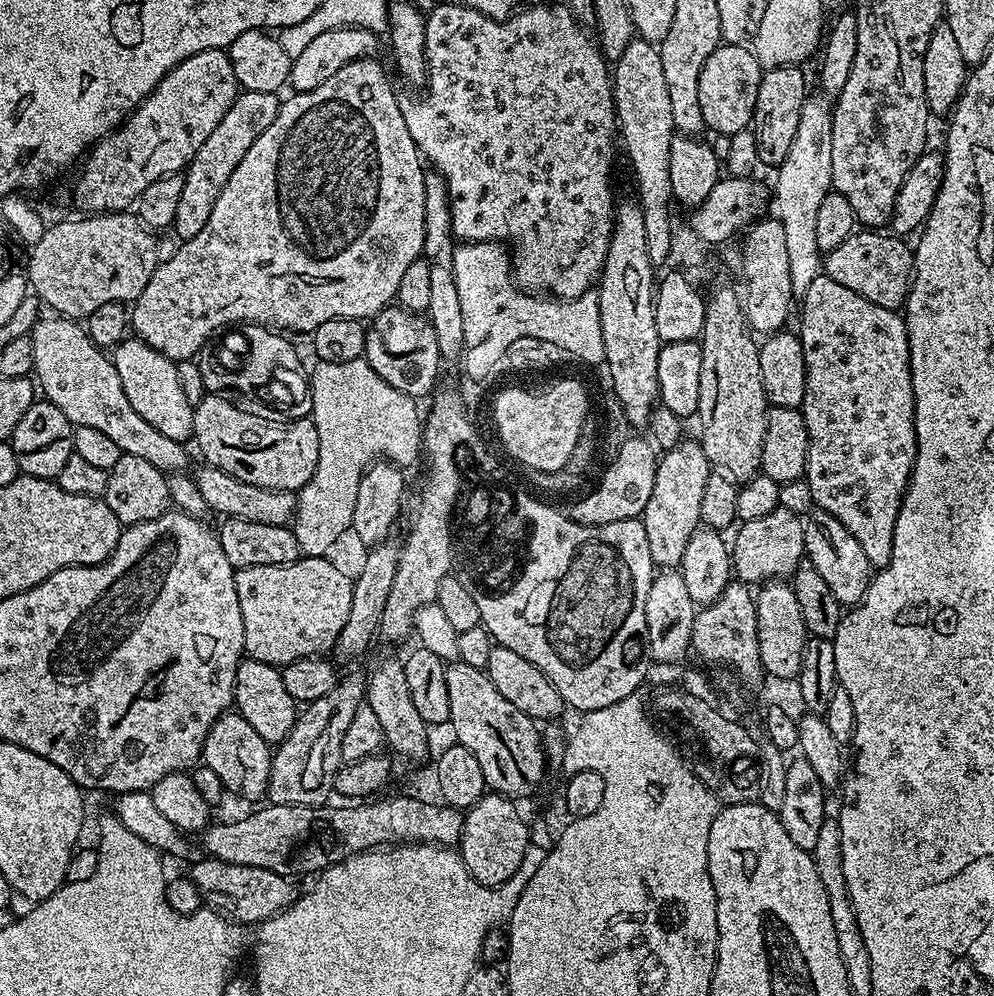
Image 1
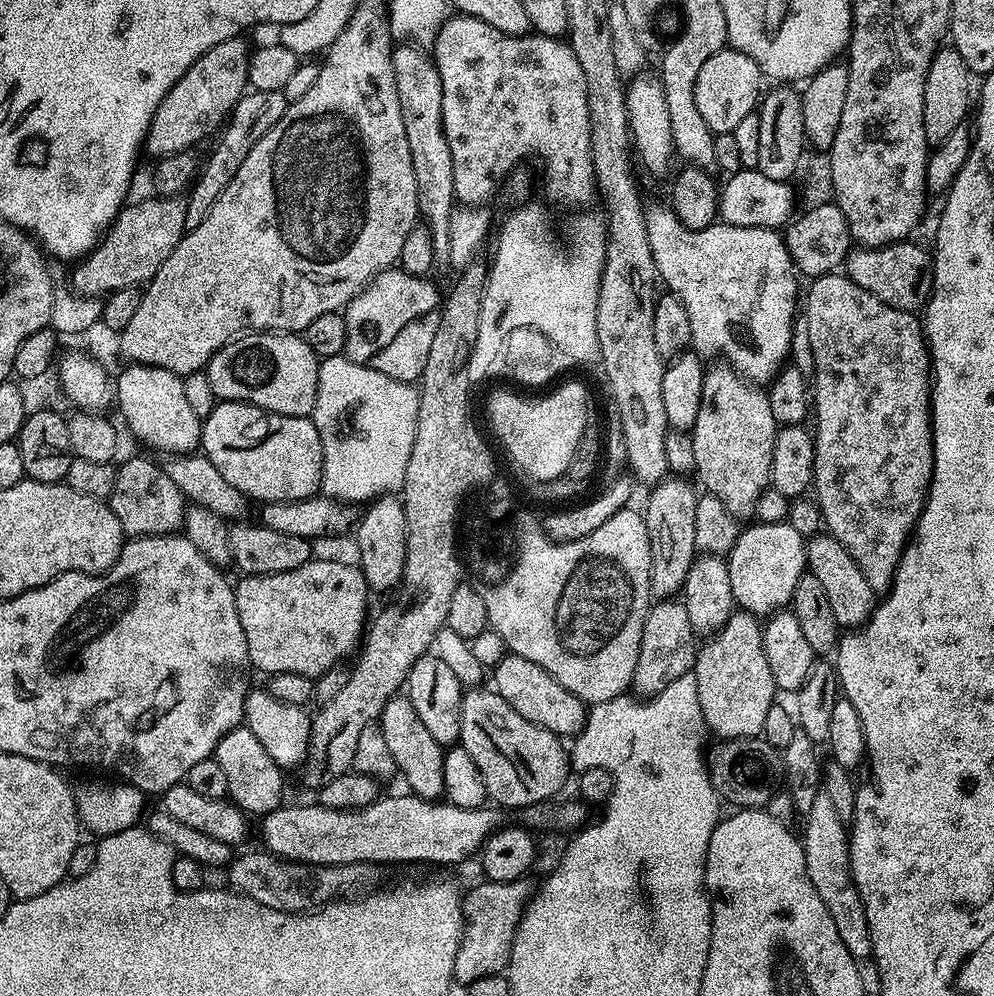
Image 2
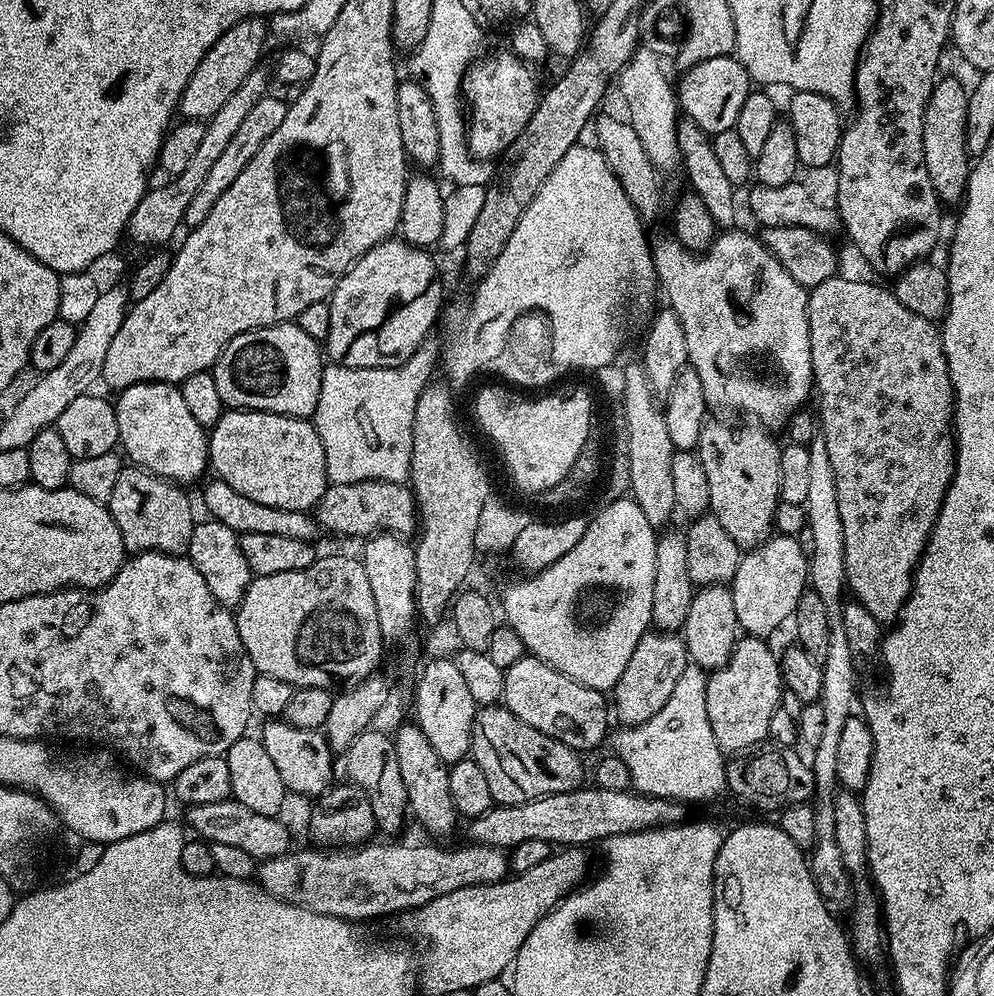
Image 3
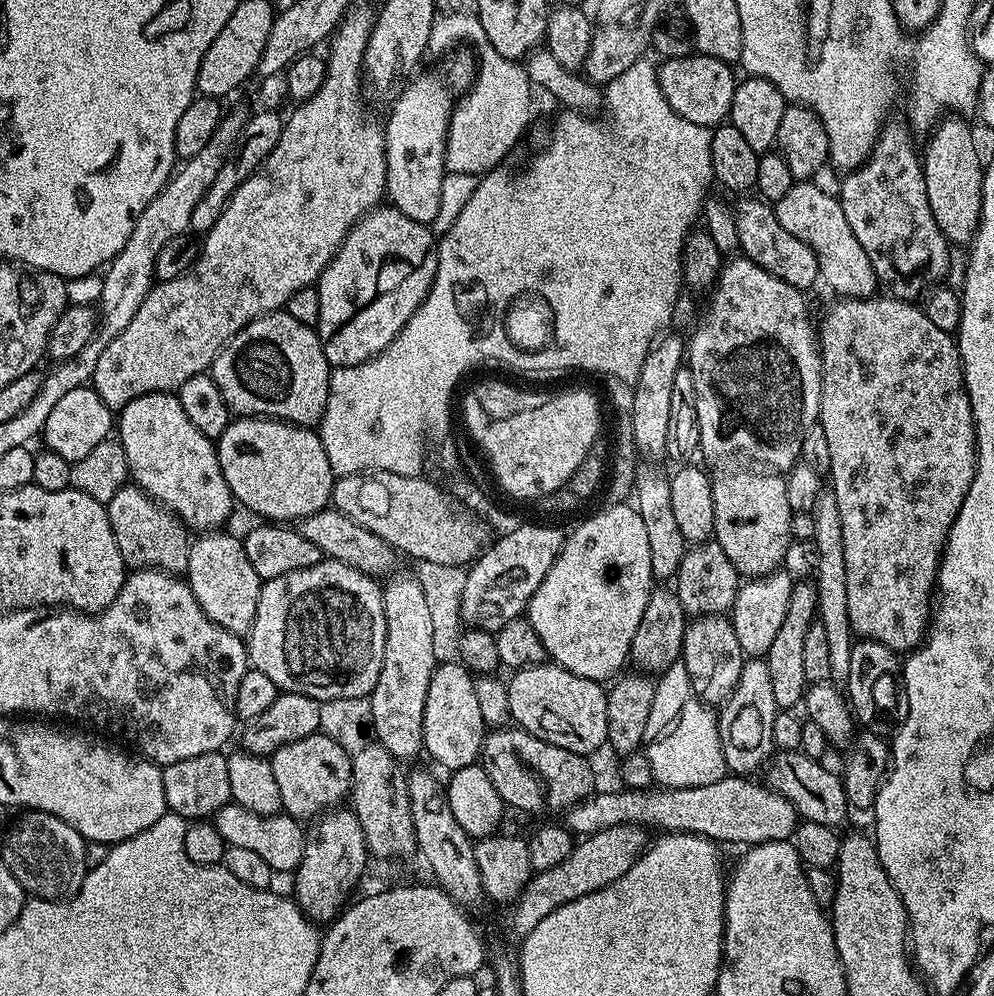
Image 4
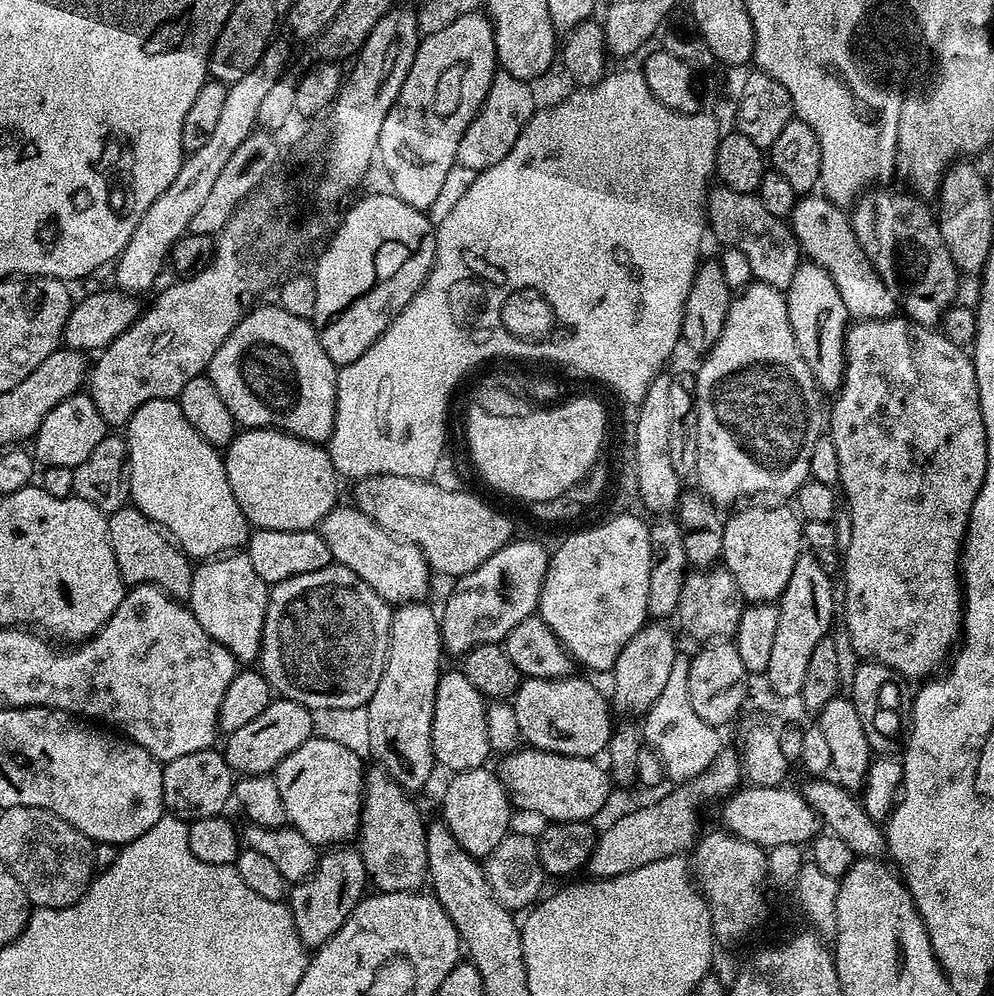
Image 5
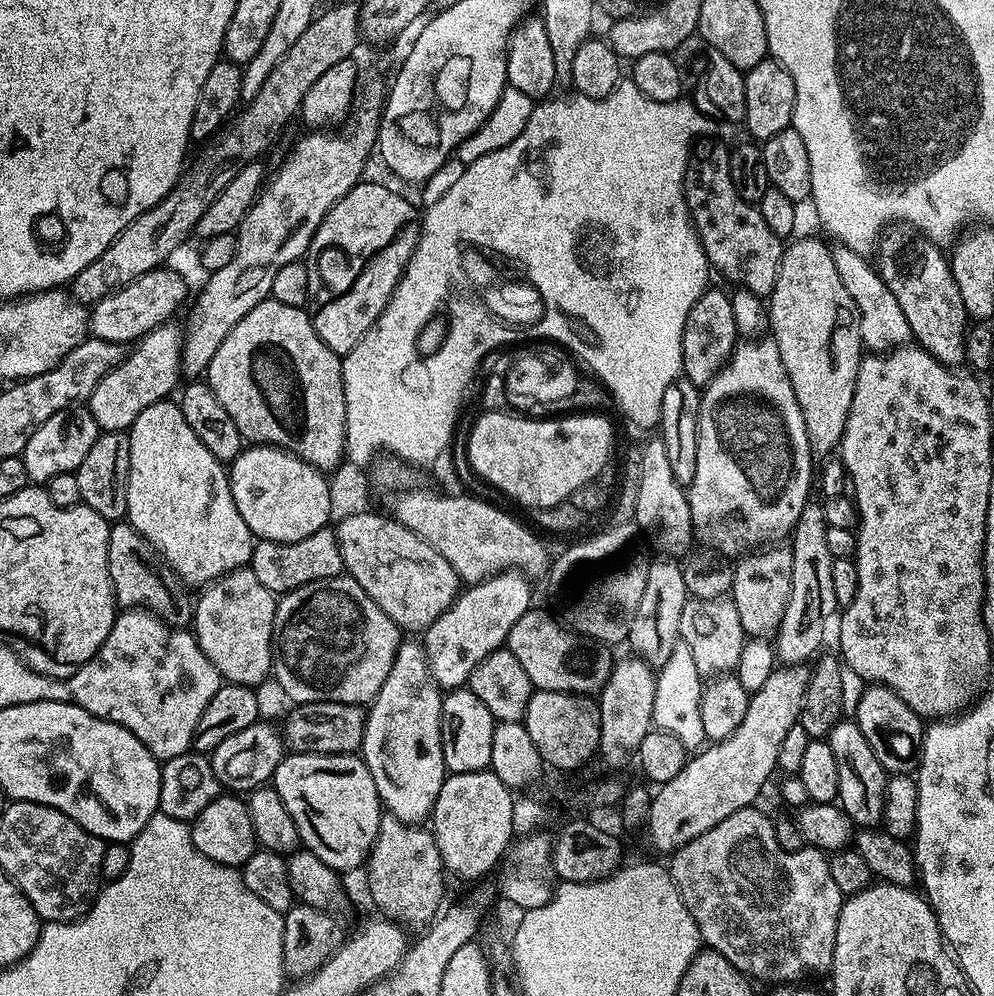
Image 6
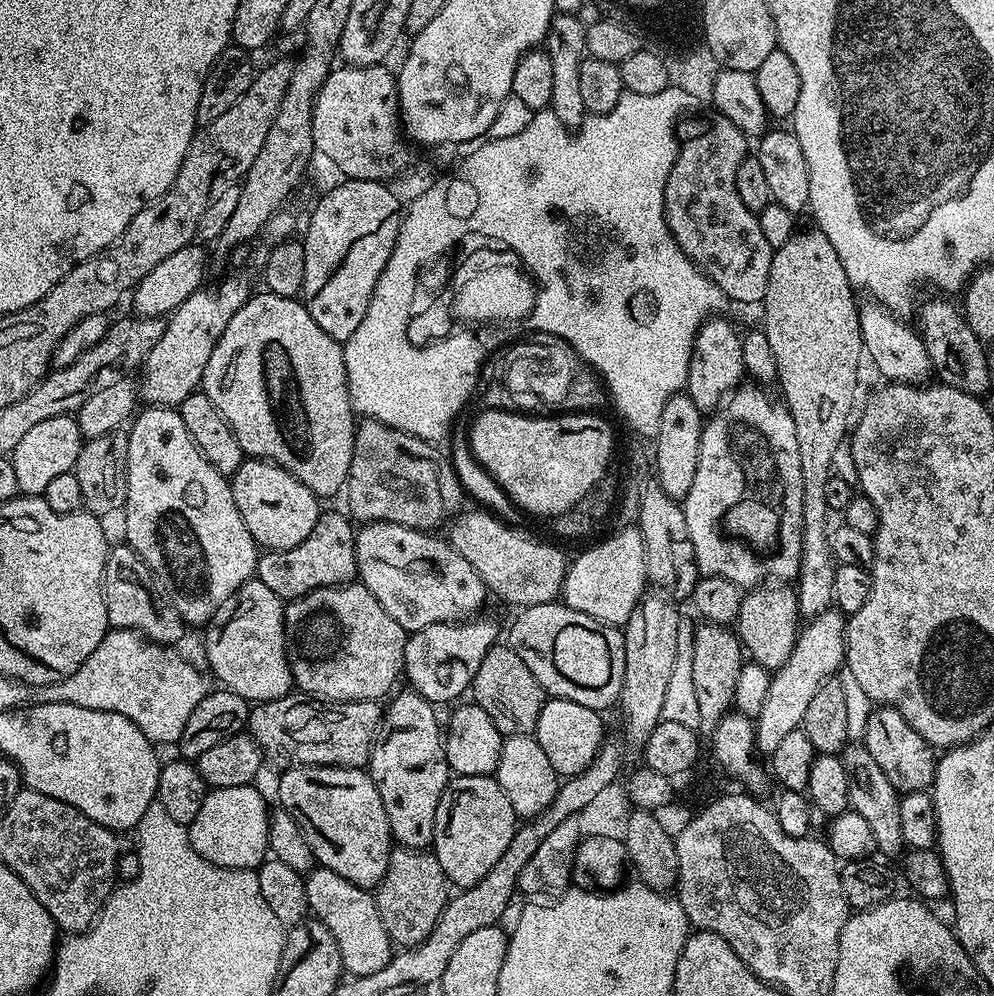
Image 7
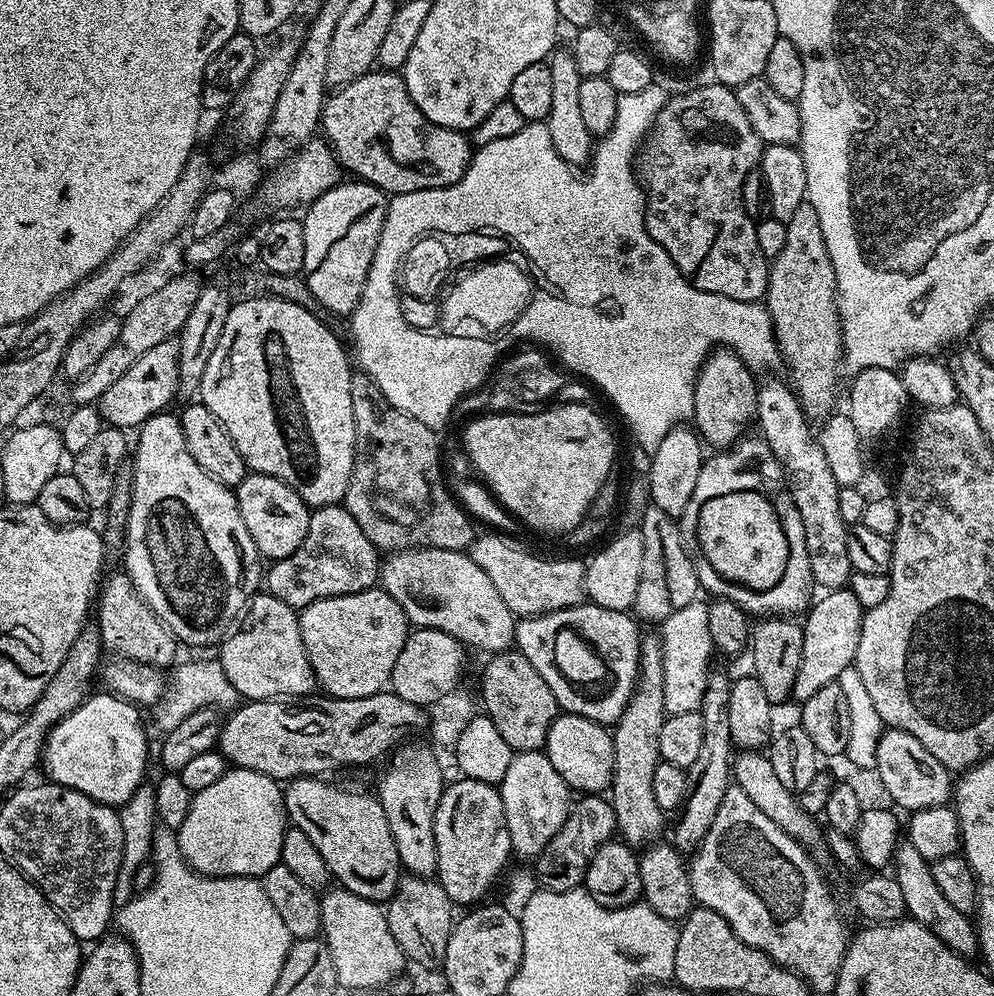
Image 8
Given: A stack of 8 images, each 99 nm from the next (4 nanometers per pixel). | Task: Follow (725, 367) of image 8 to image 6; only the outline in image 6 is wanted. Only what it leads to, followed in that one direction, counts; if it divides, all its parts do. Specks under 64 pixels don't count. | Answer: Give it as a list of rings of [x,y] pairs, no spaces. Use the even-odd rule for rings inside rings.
[[[716,286],[709,287],[694,302],[694,306],[690,306],[690,314],[686,314],[686,326],[682,334],[683,379],[694,382],[694,386],[701,390],[707,388],[727,364],[737,343],[731,295]]]

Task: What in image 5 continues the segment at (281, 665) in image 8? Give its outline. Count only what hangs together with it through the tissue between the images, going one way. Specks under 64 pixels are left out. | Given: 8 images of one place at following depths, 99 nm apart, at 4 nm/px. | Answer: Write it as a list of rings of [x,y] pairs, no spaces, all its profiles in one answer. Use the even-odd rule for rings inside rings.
[[[236,550],[195,565],[186,604],[194,618],[198,618],[198,626],[202,626],[214,642],[226,646],[237,662],[255,661],[260,655],[269,591],[269,584],[258,578],[248,555]]]

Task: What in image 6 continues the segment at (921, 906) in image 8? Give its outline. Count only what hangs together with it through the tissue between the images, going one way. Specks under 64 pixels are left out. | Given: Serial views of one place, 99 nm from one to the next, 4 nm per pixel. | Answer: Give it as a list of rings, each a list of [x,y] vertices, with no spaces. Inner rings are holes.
[[[841,718],[826,737],[838,766],[838,803],[850,817],[853,825],[860,828],[877,827],[884,819],[884,799],[889,773],[884,771],[882,762],[870,750],[866,734],[857,726],[855,719]]]

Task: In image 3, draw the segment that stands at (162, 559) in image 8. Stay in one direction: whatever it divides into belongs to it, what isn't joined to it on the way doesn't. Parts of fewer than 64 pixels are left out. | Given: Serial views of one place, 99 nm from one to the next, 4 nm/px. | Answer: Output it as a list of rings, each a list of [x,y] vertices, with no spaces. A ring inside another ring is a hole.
[[[162,382],[135,384],[117,396],[120,397],[115,397],[114,403],[120,431],[119,447],[124,448],[123,455],[133,465],[147,468],[181,486],[188,486],[191,480],[209,471],[209,433],[198,426],[196,419],[190,418],[190,409],[177,385]]]

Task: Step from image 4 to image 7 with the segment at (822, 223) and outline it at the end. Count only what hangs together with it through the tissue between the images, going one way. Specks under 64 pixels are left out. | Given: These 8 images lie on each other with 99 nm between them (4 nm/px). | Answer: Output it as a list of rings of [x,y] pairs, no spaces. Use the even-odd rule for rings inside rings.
[[[875,302],[861,303],[860,336],[864,339],[863,351],[872,359],[872,364],[885,377],[885,381],[896,384],[923,385],[933,375],[932,359],[926,354],[924,340],[919,331],[908,324],[903,324],[899,315],[893,314],[881,304]]]

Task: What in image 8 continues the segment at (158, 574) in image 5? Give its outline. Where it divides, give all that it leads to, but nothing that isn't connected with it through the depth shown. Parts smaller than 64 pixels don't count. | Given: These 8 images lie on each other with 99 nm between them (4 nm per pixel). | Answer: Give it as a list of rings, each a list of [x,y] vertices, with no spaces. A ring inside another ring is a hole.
[[[117,570],[107,580],[108,577],[103,581],[102,589],[98,594],[98,603],[94,608],[94,620],[100,629],[100,642],[103,651],[105,653],[112,652],[108,654],[121,660],[136,660],[139,664],[149,664],[152,668],[167,669],[167,664],[170,663],[169,665],[171,665],[177,659],[177,657],[175,658],[176,648],[178,649],[176,637],[160,621],[158,614],[154,614],[154,610],[150,610],[148,603],[140,597],[138,590],[134,586],[134,582],[128,577],[127,572]]]

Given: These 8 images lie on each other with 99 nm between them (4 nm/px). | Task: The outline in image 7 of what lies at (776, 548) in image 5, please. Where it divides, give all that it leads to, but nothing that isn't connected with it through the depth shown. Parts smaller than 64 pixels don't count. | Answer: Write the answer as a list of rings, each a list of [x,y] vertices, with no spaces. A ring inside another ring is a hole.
[[[757,586],[741,595],[734,631],[740,637],[740,643],[751,663],[775,670],[784,665],[786,658],[790,658],[790,650],[794,650],[794,642],[802,627],[802,615],[799,598],[791,587],[764,587]]]

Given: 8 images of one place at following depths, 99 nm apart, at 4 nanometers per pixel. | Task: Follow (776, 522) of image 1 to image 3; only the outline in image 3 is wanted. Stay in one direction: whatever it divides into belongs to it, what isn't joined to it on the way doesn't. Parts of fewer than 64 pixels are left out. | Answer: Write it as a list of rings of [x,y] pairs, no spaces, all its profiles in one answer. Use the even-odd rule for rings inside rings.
[[[773,535],[740,559],[730,582],[734,610],[745,635],[771,637],[787,619],[795,615],[798,600],[808,584],[808,556],[795,537]]]

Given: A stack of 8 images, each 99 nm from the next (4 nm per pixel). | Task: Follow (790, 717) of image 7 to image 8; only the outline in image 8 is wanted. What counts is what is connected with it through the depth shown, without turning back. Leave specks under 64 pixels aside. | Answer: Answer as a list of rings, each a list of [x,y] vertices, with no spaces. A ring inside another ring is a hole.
[[[848,586],[833,588],[823,595],[821,600],[819,597],[807,609],[803,617],[805,620],[802,620],[802,662],[798,662],[798,678],[794,678],[792,687],[792,696],[800,702],[808,700],[810,694],[818,694],[822,686],[837,683],[842,670],[851,668],[856,663],[858,638],[866,609],[859,604],[858,598]]]

